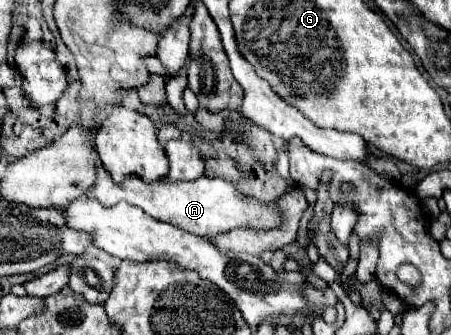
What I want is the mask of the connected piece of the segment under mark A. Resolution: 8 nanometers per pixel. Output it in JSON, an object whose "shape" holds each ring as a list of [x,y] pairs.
{"shape":[[[97,169],[97,185],[87,189],[87,197],[95,197],[101,205],[117,205],[119,201],[127,201],[129,205],[141,207],[145,213],[155,217],[157,221],[171,223],[183,231],[215,237],[217,233],[225,233],[237,227],[255,227],[255,229],[271,229],[279,225],[279,211],[273,203],[261,203],[253,197],[243,197],[237,189],[223,179],[199,177],[195,181],[155,181],[147,183],[139,175],[129,175],[121,183],[115,183],[107,169]]]}

